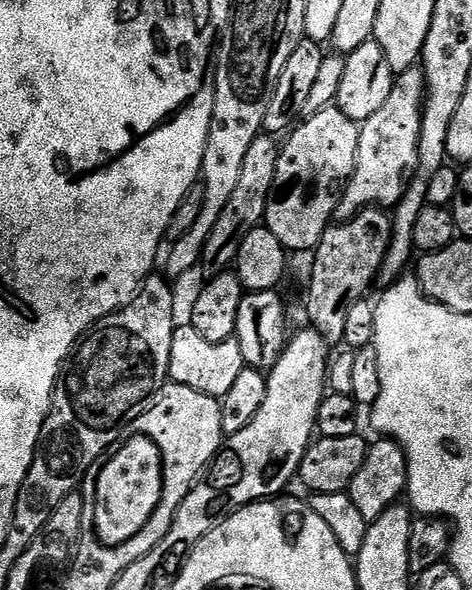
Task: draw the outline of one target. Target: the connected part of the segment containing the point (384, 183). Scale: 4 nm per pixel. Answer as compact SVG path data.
M414 67L396 74L391 95L383 102L383 107L371 115L371 119L360 122L359 151L355 155L355 171L341 192L341 202L335 214L338 222L350 221L356 213L370 207L393 207L405 193L407 178L417 167L419 159L419 131L421 130L421 106L425 104L425 74L420 68Z

